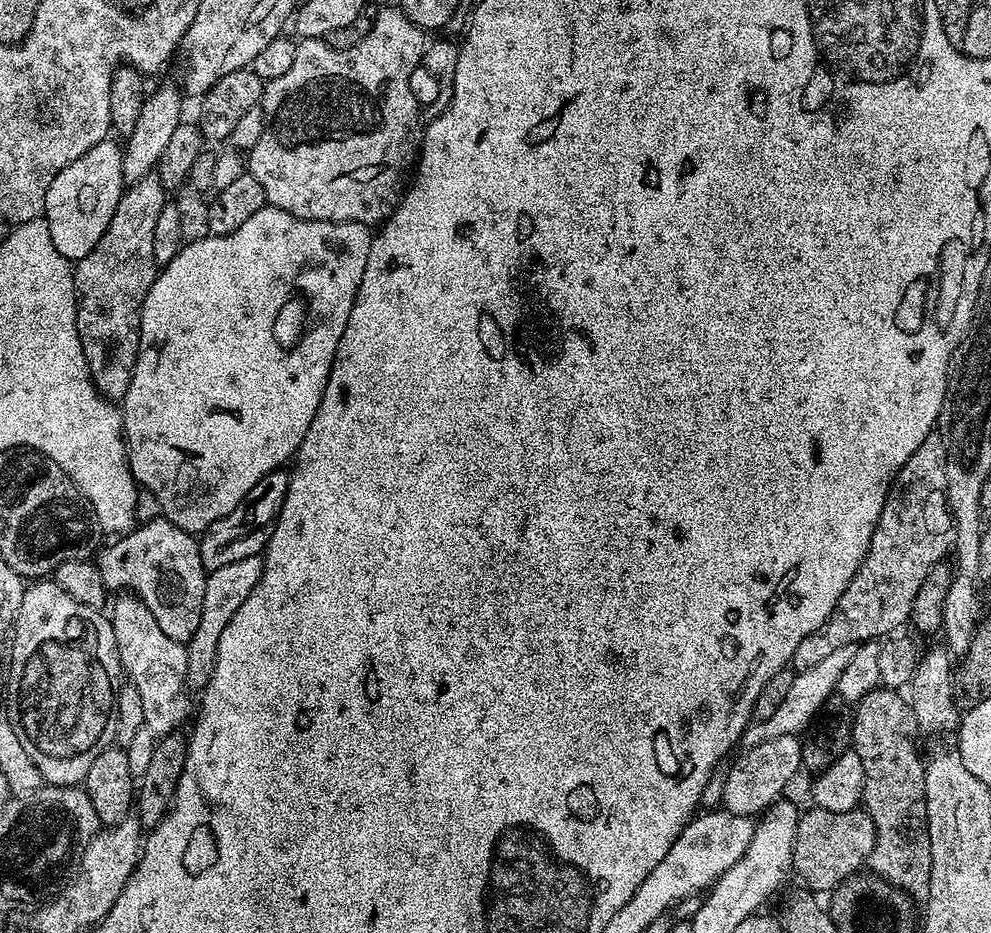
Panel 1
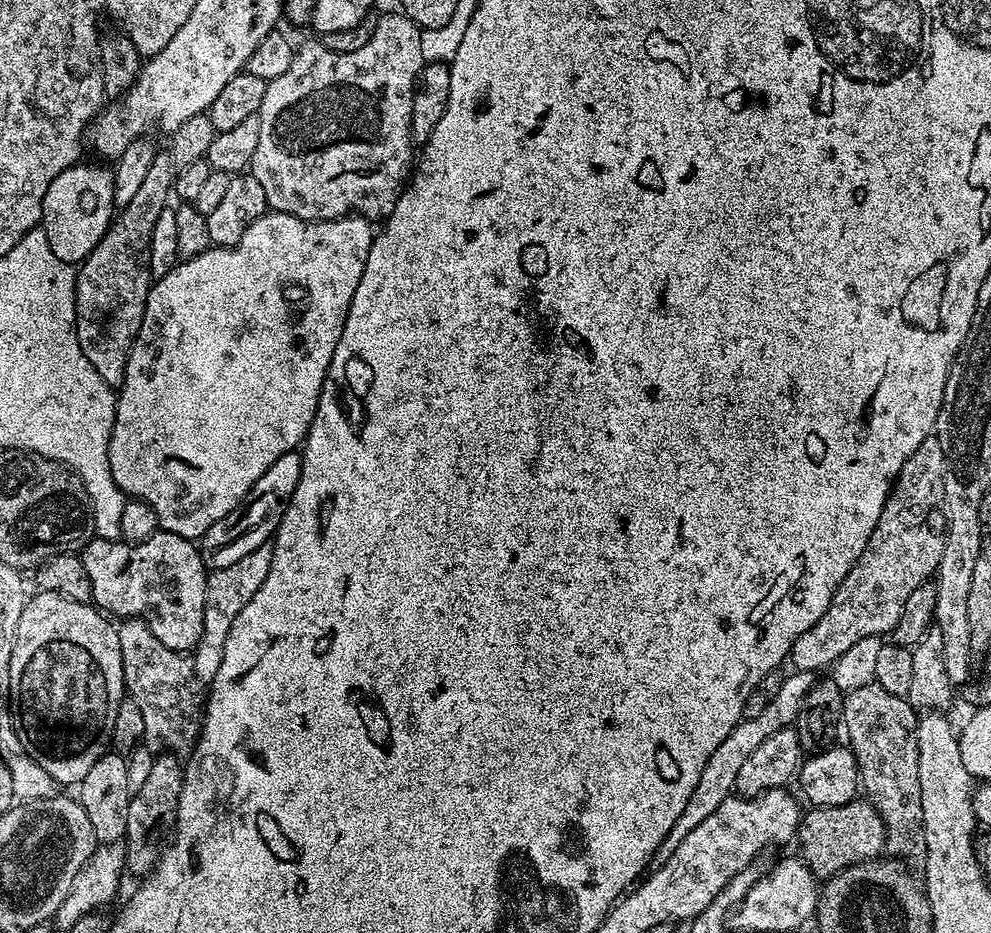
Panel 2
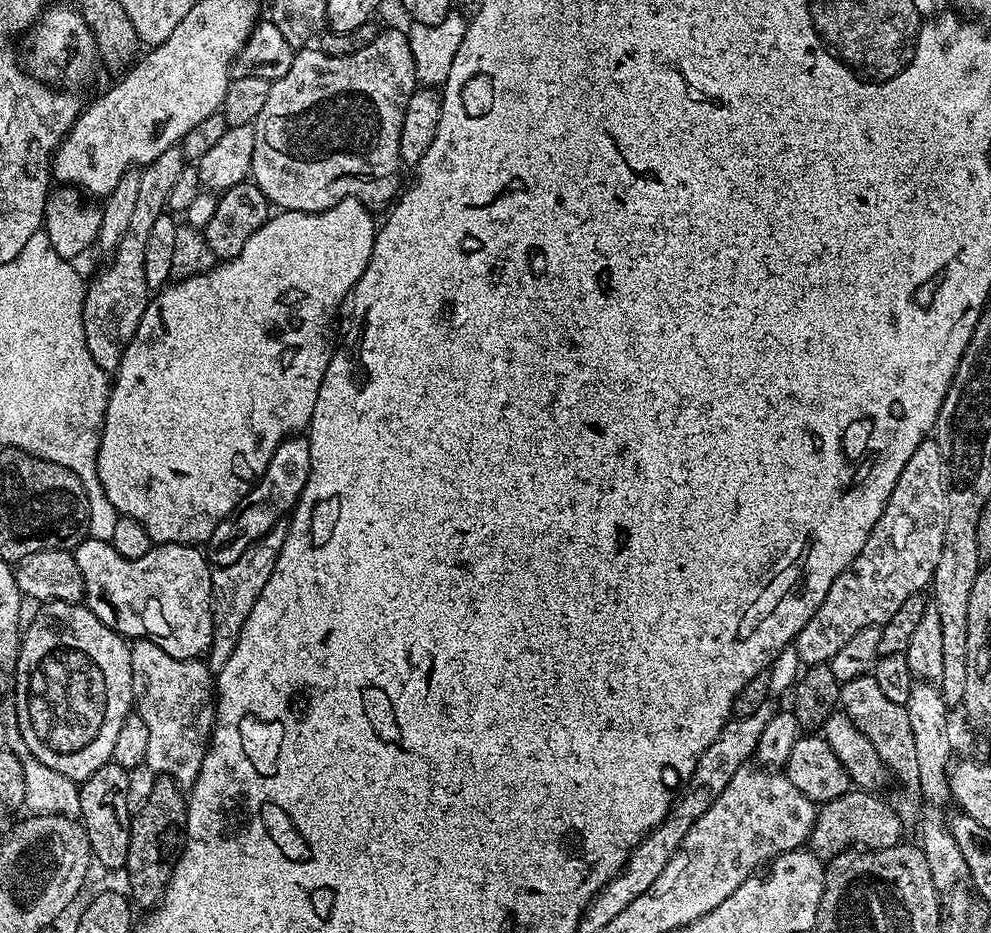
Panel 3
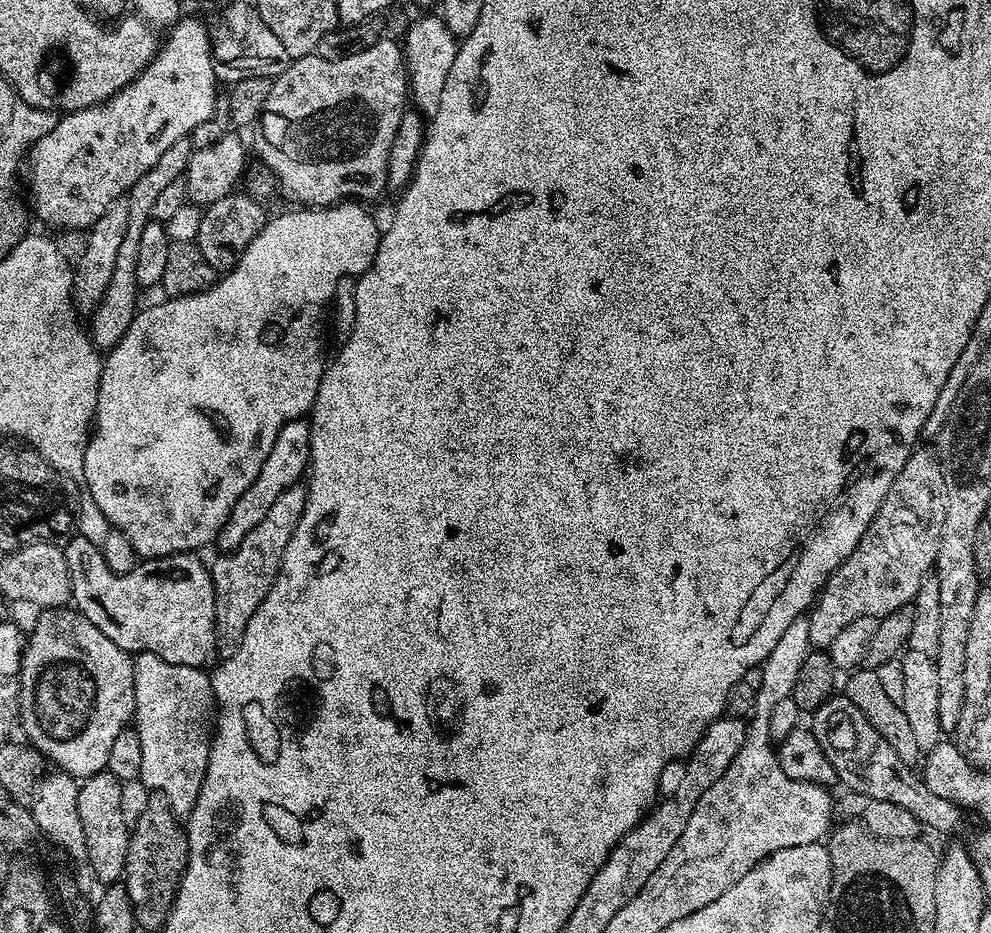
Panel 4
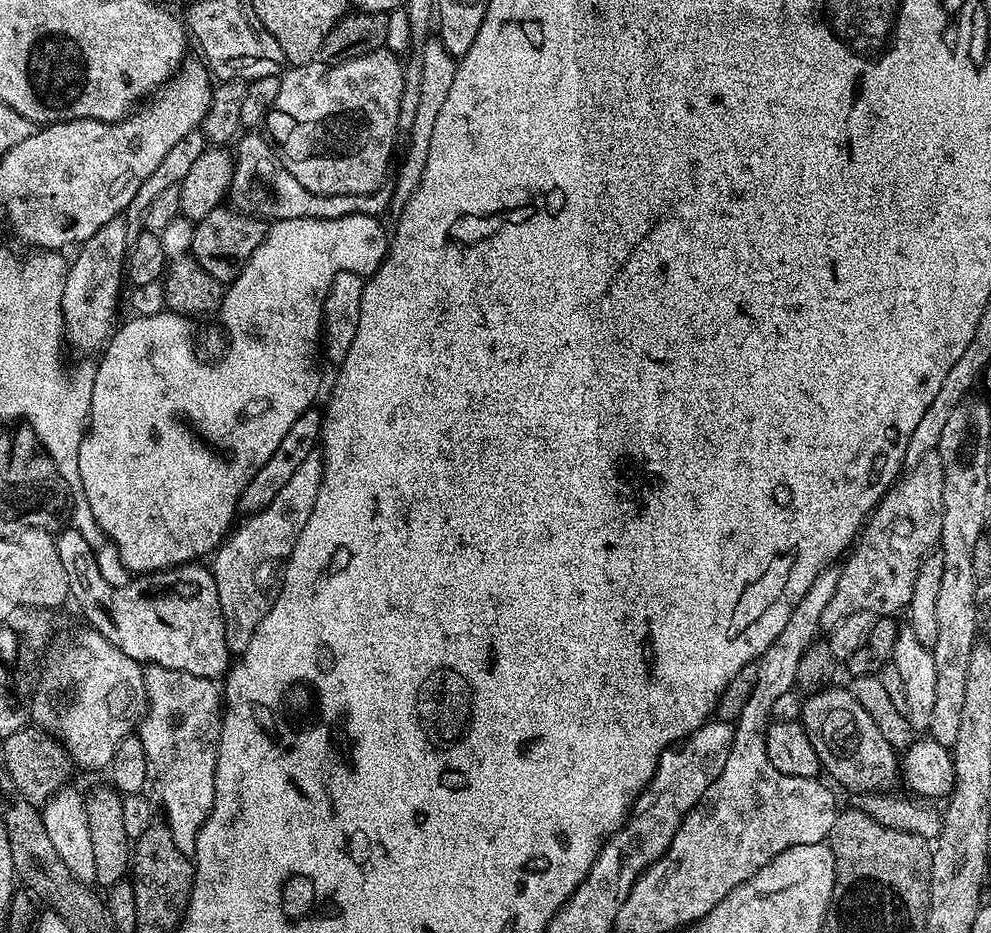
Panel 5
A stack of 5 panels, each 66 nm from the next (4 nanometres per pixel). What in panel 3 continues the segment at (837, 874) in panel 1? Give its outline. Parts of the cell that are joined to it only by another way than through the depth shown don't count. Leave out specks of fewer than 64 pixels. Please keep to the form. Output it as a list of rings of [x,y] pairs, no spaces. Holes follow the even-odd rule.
[[[849,790],[842,798],[819,805],[816,821],[812,827],[810,850],[819,860],[825,862],[834,859],[838,854],[859,846],[864,850],[889,848],[901,843],[900,828],[902,821],[895,807],[883,800],[883,795],[863,790]]]

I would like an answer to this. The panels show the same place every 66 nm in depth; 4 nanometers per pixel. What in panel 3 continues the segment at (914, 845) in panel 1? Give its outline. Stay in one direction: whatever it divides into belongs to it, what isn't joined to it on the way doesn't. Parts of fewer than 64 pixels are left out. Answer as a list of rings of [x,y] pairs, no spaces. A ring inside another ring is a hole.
[[[875,675],[859,676],[846,680],[840,686],[840,708],[848,713],[848,717],[874,742],[874,750],[878,750],[878,758],[888,767],[889,773],[900,783],[901,792],[894,799],[896,813],[905,825],[912,824],[920,816],[920,779],[918,778],[918,753],[914,750],[914,734],[910,730],[910,714],[907,707],[898,702],[890,702],[886,693],[878,686]]]

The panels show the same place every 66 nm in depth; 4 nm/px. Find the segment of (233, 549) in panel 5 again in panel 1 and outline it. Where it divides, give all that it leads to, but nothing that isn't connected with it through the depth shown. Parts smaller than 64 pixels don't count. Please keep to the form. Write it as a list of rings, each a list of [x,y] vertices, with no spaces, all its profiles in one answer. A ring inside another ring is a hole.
[[[263,555],[242,558],[242,562],[230,562],[230,566],[218,566],[218,570],[207,573],[206,590],[202,594],[202,618],[198,618],[198,630],[194,630],[194,638],[186,645],[186,674],[189,689],[203,690],[210,682],[210,674],[214,674],[214,662],[218,658],[218,642],[222,639],[222,630],[226,630],[230,618],[238,614],[238,606],[250,598],[250,590],[258,586],[264,569]]]

